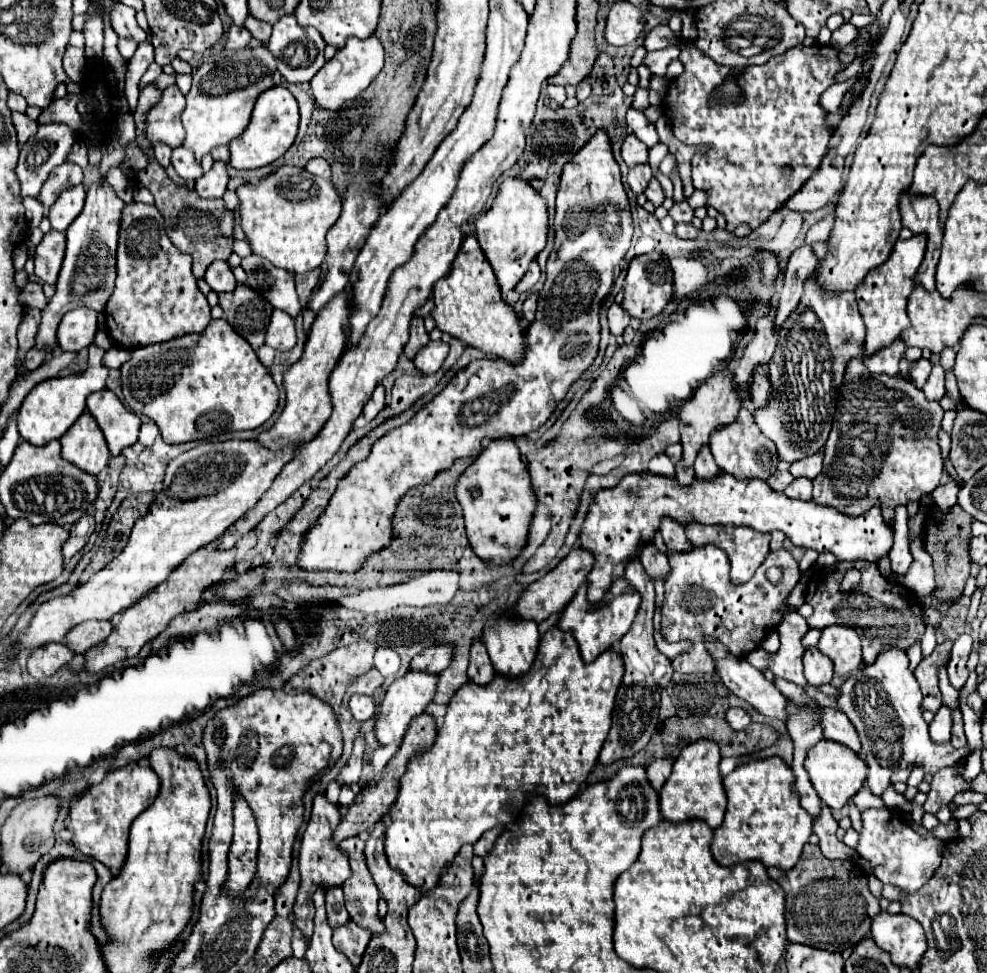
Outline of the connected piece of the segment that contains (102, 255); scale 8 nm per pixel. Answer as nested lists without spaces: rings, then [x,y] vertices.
[[[106,180],[96,182],[88,188],[86,204],[82,212],[68,226],[68,246],[66,246],[64,264],[56,282],[56,294],[50,298],[48,306],[42,310],[42,324],[36,338],[36,346],[56,338],[58,324],[68,310],[74,310],[78,306],[86,306],[96,312],[104,310],[116,280],[116,248],[118,248],[122,208],[124,208],[124,202],[116,196],[116,192]]]

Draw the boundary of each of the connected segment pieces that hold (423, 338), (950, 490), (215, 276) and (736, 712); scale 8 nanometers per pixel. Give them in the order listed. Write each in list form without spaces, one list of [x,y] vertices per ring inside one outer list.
[[[414,316],[412,322],[410,322],[410,340],[408,340],[408,344],[404,346],[404,354],[406,354],[410,360],[414,360],[416,352],[418,352],[426,342],[428,342],[428,332],[426,332],[426,328],[424,328],[424,320],[418,318],[418,316]]]
[[[950,478],[948,484],[938,486],[938,488],[932,492],[932,498],[934,498],[936,506],[938,506],[942,512],[950,512],[950,508],[956,504],[956,494],[958,494],[958,484],[956,484],[954,478]]]
[[[214,262],[206,272],[206,282],[214,292],[232,292],[236,288],[234,274],[228,262]]]
[[[730,708],[724,718],[732,730],[744,730],[750,724],[750,716],[742,708]]]

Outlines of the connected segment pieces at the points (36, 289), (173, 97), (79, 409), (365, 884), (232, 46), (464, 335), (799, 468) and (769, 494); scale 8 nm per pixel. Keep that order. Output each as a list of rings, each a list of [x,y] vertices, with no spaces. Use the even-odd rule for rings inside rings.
[[[32,281],[28,282],[21,290],[19,300],[24,307],[29,308],[32,306],[32,308],[38,308],[39,310],[42,310],[48,302],[42,286]]]
[[[170,86],[164,90],[160,104],[148,114],[148,132],[152,142],[166,142],[170,148],[182,146],[186,138],[180,114],[184,112],[186,100],[184,94],[178,92],[178,86]]]
[[[92,344],[88,348],[90,352],[90,360],[88,360],[88,370],[82,374],[72,374],[72,376],[64,376],[64,378],[48,378],[40,384],[36,384],[30,394],[24,398],[20,410],[18,410],[18,430],[20,436],[34,444],[34,446],[42,446],[50,440],[58,440],[62,438],[62,434],[78,420],[78,416],[86,410],[86,398],[92,392],[98,392],[102,388],[106,388],[106,380],[108,380],[108,368],[102,366],[102,356],[104,350],[98,348],[96,344]]]
[[[358,836],[348,838],[340,844],[340,850],[348,854],[350,868],[352,868],[352,878],[346,880],[346,884],[342,886],[344,896],[346,896],[348,914],[358,926],[370,930],[372,934],[382,934],[384,922],[378,918],[380,892],[366,866],[364,842]]]
[[[232,26],[228,32],[228,40],[226,40],[224,48],[226,50],[242,50],[250,40],[252,40],[252,36],[246,28],[234,28]]]
[[[474,234],[464,238],[462,248],[454,258],[446,278],[434,284],[434,304],[436,308],[432,312],[432,318],[436,320],[436,328],[440,332],[450,334],[462,340],[466,346],[482,350],[488,356],[502,358],[510,364],[522,362],[526,350],[524,328],[520,326],[520,318],[512,310],[512,306],[506,306],[506,302],[502,300],[494,270],[482,256]]]
[[[822,452],[806,458],[806,460],[798,460],[798,464],[790,466],[790,474],[794,478],[808,478],[814,480],[818,474],[822,472]]]
[[[650,472],[628,474],[620,480],[618,486],[600,490],[594,496],[588,516],[582,524],[580,546],[594,556],[594,568],[588,574],[590,604],[598,604],[612,582],[624,576],[626,562],[634,560],[640,548],[654,542],[654,534],[660,530],[662,518],[670,516],[682,526],[698,522],[704,526],[750,526],[758,532],[780,530],[792,540],[792,544],[814,548],[816,552],[832,552],[840,562],[876,562],[890,552],[894,542],[894,532],[888,524],[884,524],[878,504],[858,518],[848,518],[842,512],[836,512],[836,508],[816,504],[814,500],[790,500],[786,494],[774,492],[766,482],[760,480],[734,480],[734,476],[722,474],[718,480],[710,480],[710,484],[694,480],[694,484],[686,488],[678,484],[678,480],[650,476]]]

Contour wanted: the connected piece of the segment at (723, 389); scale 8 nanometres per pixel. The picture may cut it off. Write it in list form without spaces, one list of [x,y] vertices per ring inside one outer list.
[[[720,370],[716,376],[708,378],[692,396],[692,400],[686,400],[682,410],[680,410],[680,432],[682,432],[682,446],[684,446],[684,468],[692,466],[700,448],[708,444],[708,438],[714,430],[724,428],[732,424],[738,416],[742,404],[738,404],[738,396],[734,396],[734,384],[732,384],[732,374],[726,370]]]

